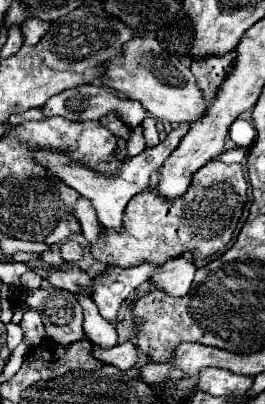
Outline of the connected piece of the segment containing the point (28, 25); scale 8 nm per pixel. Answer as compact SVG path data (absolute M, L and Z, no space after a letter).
M27 19L21 25L21 33L23 33L25 45L37 45L47 29L49 29L49 23L43 23L41 19Z

